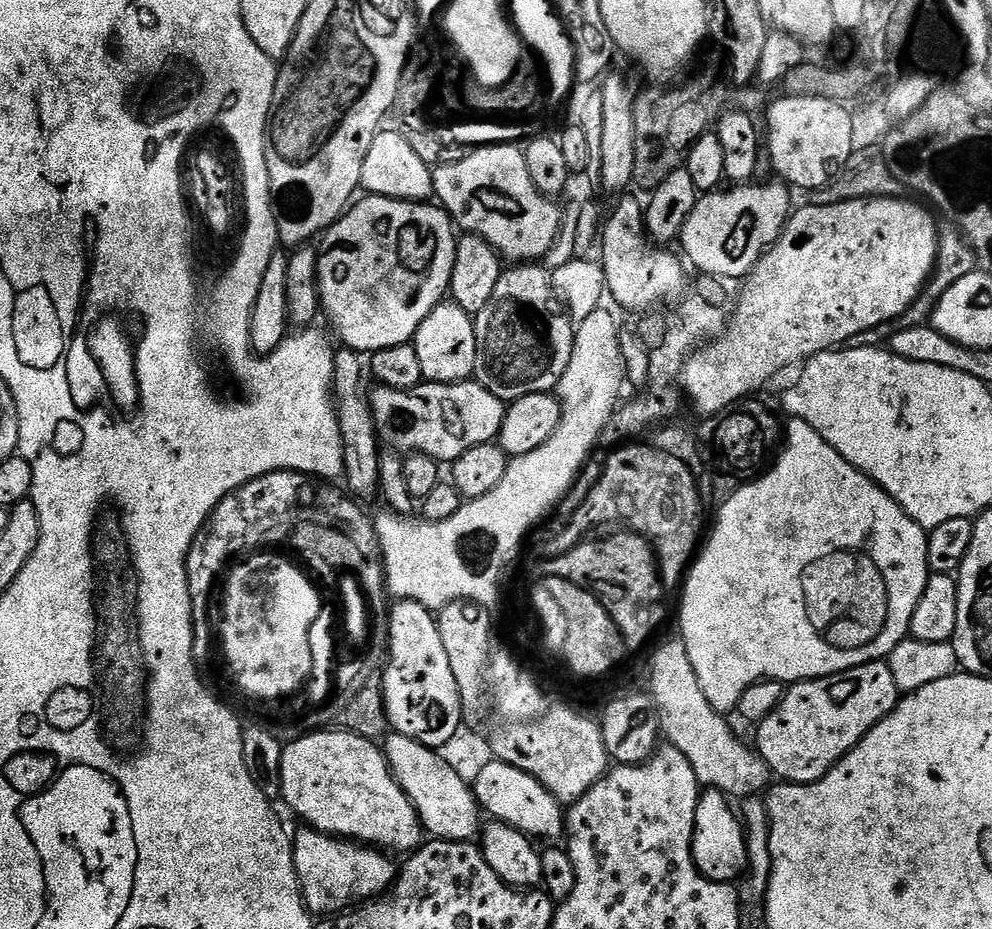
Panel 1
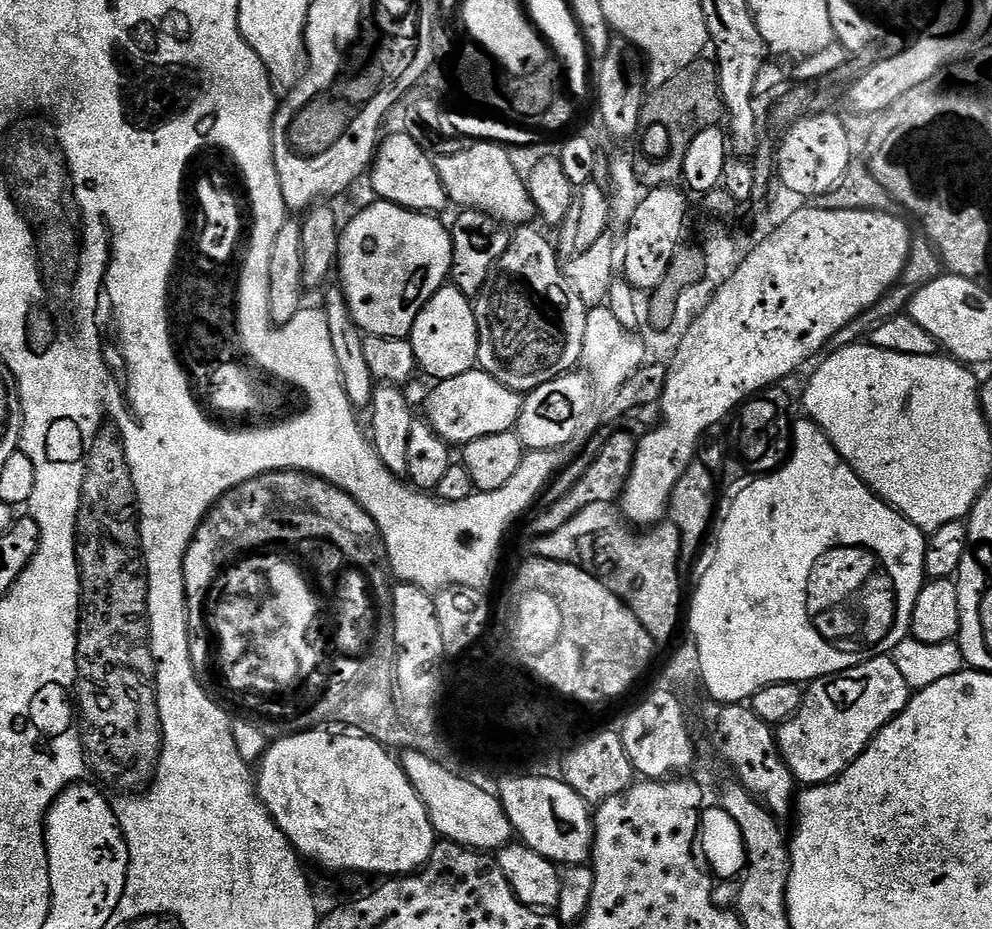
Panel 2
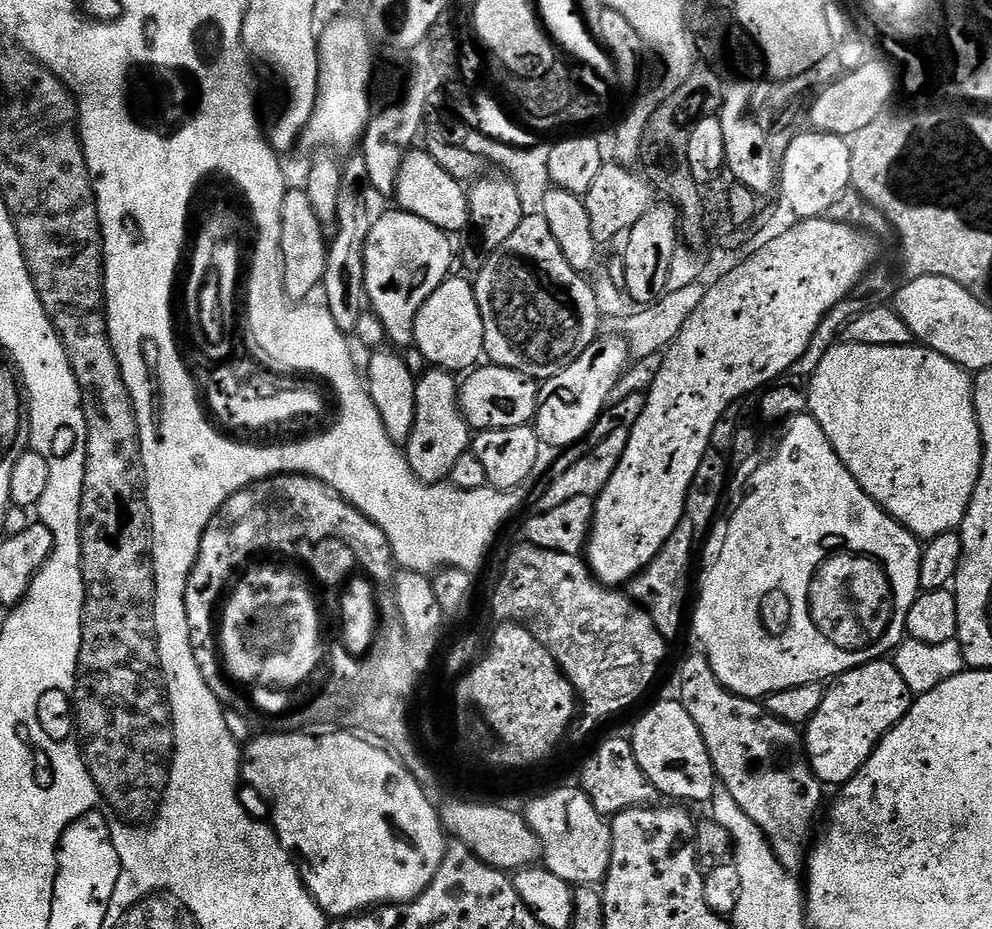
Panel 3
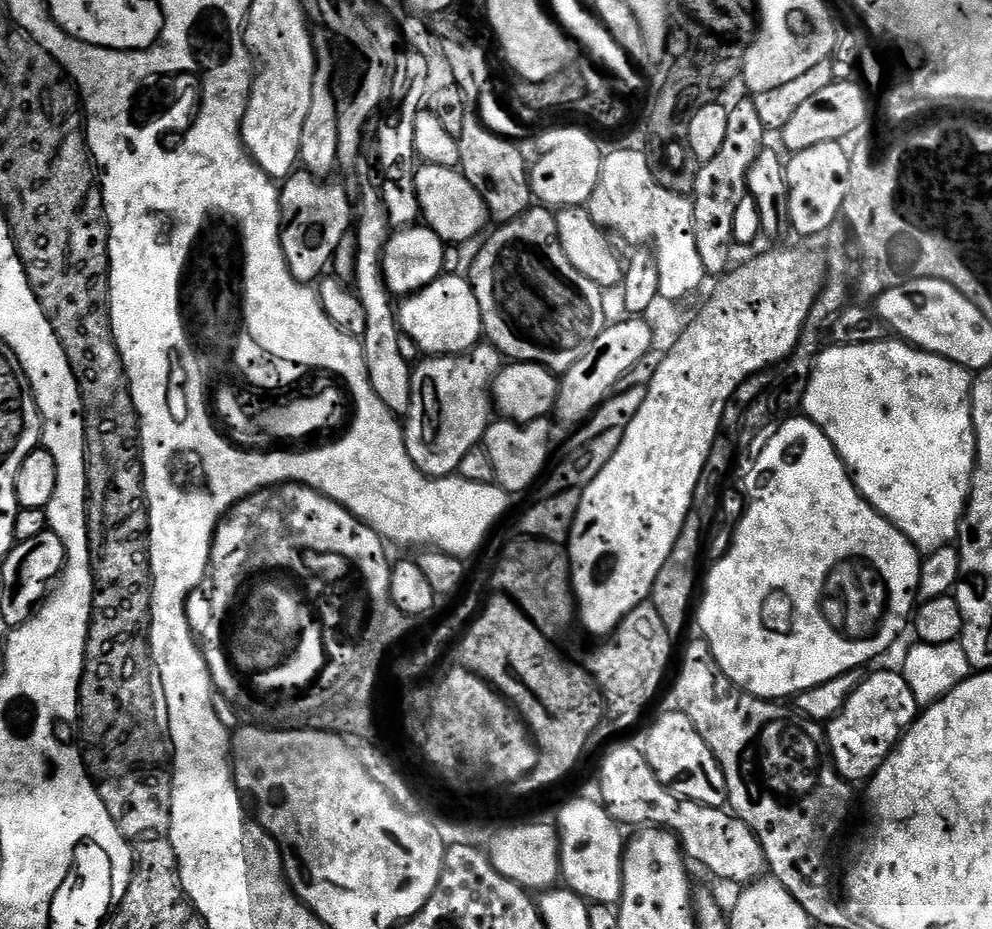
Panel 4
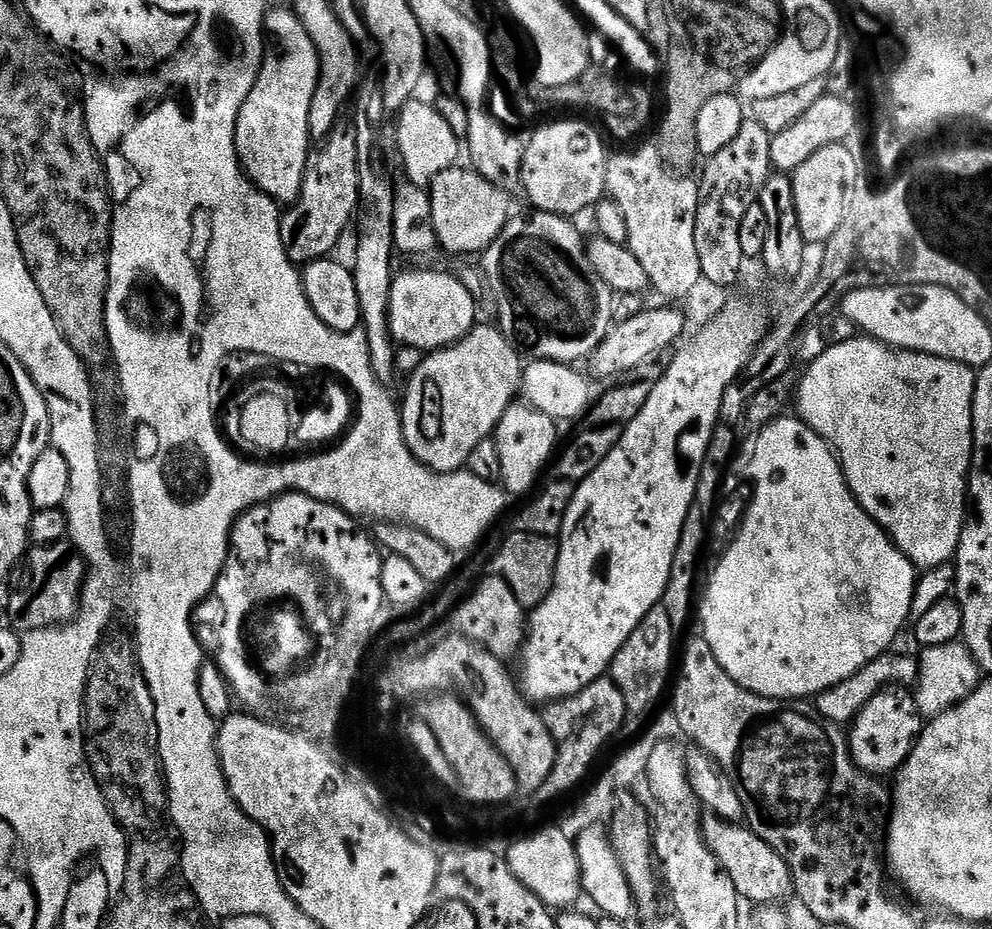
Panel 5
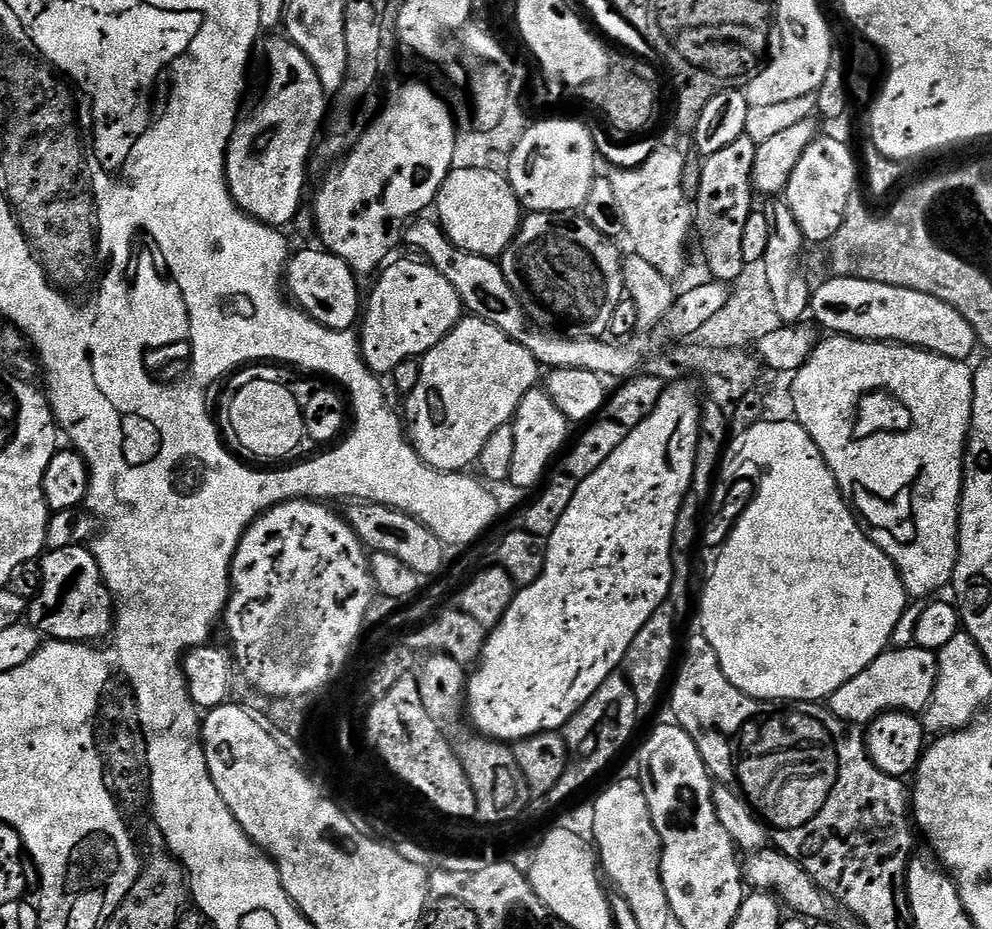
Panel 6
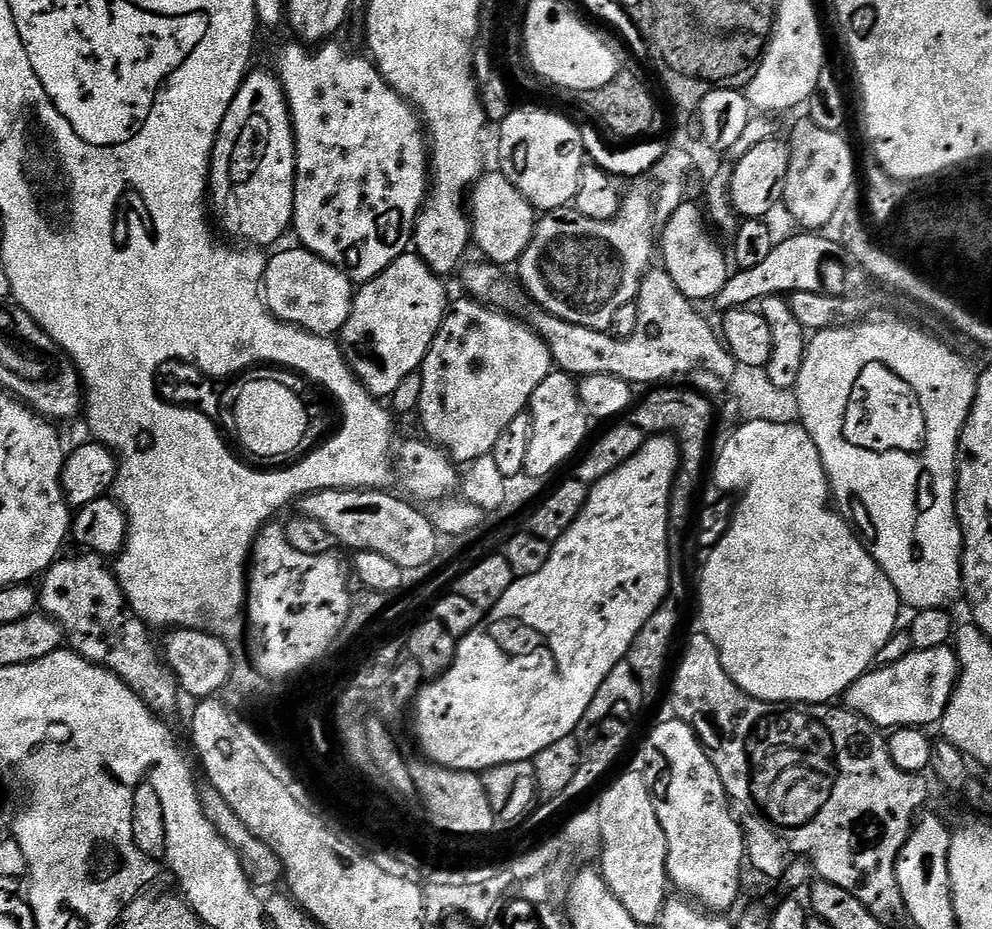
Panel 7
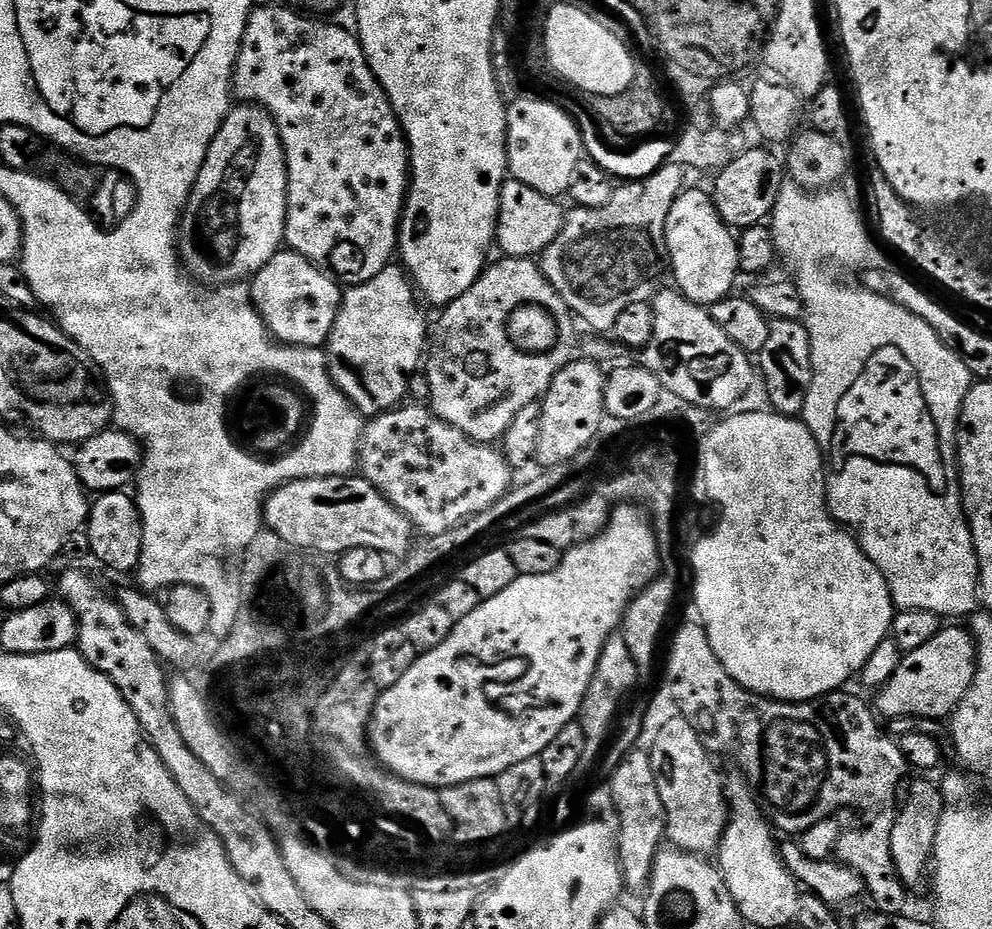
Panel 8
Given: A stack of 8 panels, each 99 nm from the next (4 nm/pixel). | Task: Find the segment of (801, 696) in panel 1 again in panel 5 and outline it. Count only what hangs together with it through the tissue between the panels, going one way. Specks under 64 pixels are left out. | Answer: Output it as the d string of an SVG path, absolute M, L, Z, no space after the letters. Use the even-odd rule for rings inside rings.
M896 686L891 690L879 692L877 696L870 698L870 702L866 702L866 706L862 706L862 710L850 725L847 737L848 751L852 754L852 761L863 772L869 772L872 776L891 777L899 772L906 762L925 723L925 717L921 716L916 705L915 695L907 687Z

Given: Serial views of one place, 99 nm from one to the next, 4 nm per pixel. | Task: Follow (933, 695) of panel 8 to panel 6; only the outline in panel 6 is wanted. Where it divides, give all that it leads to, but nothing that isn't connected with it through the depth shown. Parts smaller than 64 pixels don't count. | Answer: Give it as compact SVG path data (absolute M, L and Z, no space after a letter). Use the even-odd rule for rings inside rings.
M889 647L866 670L859 672L850 682L838 686L834 694L830 694L826 707L838 718L848 724L867 725L883 712L923 713L934 694L934 686L938 678L937 653L930 648Z

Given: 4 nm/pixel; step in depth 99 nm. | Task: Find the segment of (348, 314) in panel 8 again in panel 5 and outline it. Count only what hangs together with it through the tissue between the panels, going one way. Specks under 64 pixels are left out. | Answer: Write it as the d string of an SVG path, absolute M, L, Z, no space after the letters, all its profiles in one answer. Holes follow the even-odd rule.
M404 272L401 276L399 273L393 279L389 300L389 330L393 341L405 348L425 350L439 350L457 344L470 329L477 327L476 299L460 278L452 277L448 272Z

